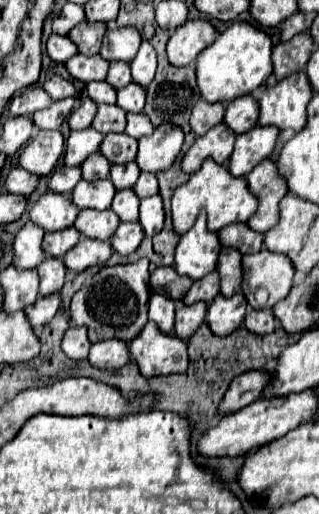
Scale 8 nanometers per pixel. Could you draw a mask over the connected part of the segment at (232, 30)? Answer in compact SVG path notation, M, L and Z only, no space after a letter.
M235 21L229 25L215 39L215 43L203 49L203 53L197 57L197 83L203 99L209 103L227 103L255 91L273 73L271 51L273 41L263 29L247 21Z

